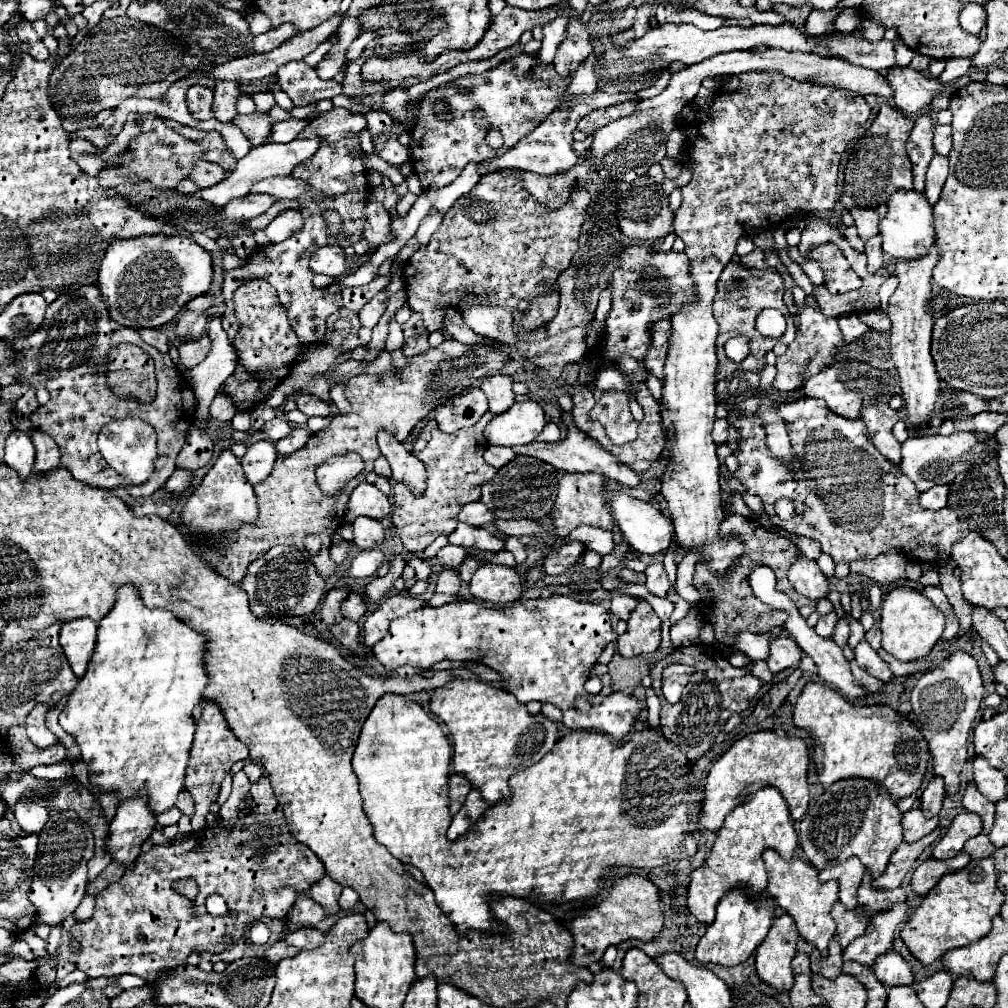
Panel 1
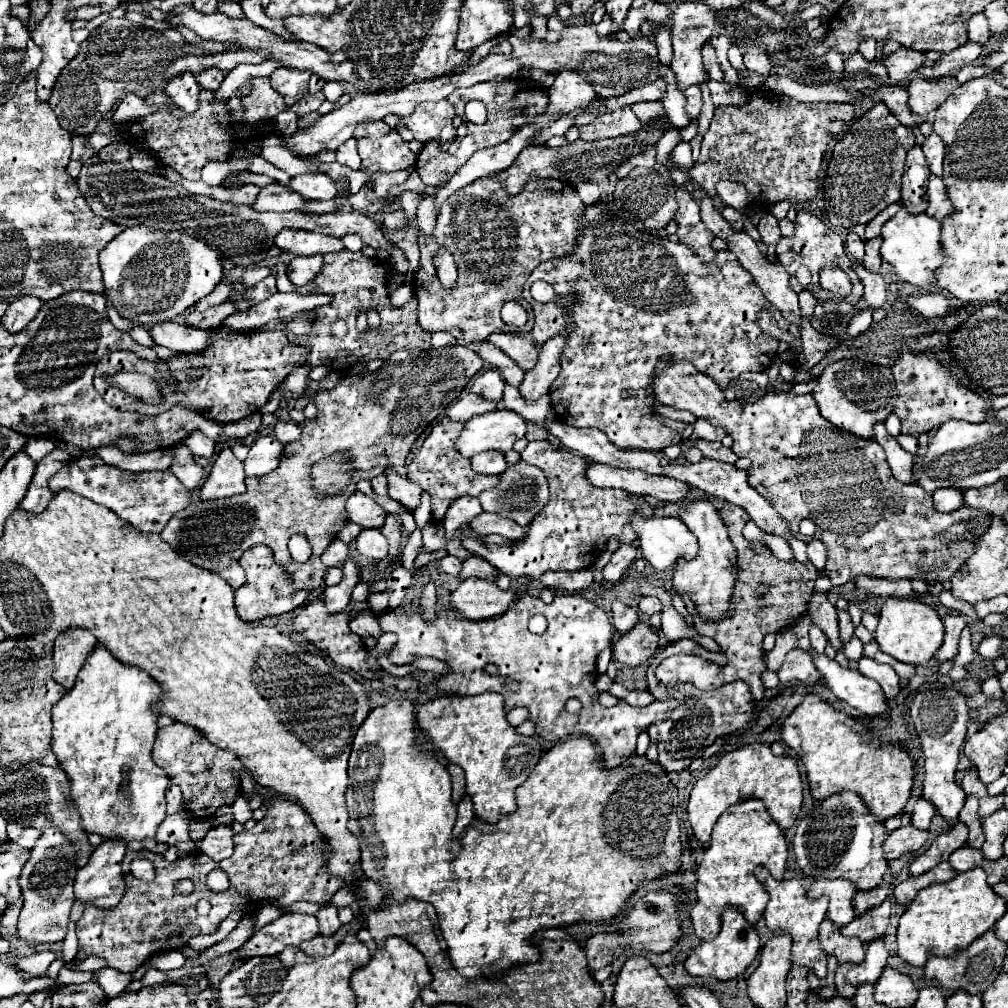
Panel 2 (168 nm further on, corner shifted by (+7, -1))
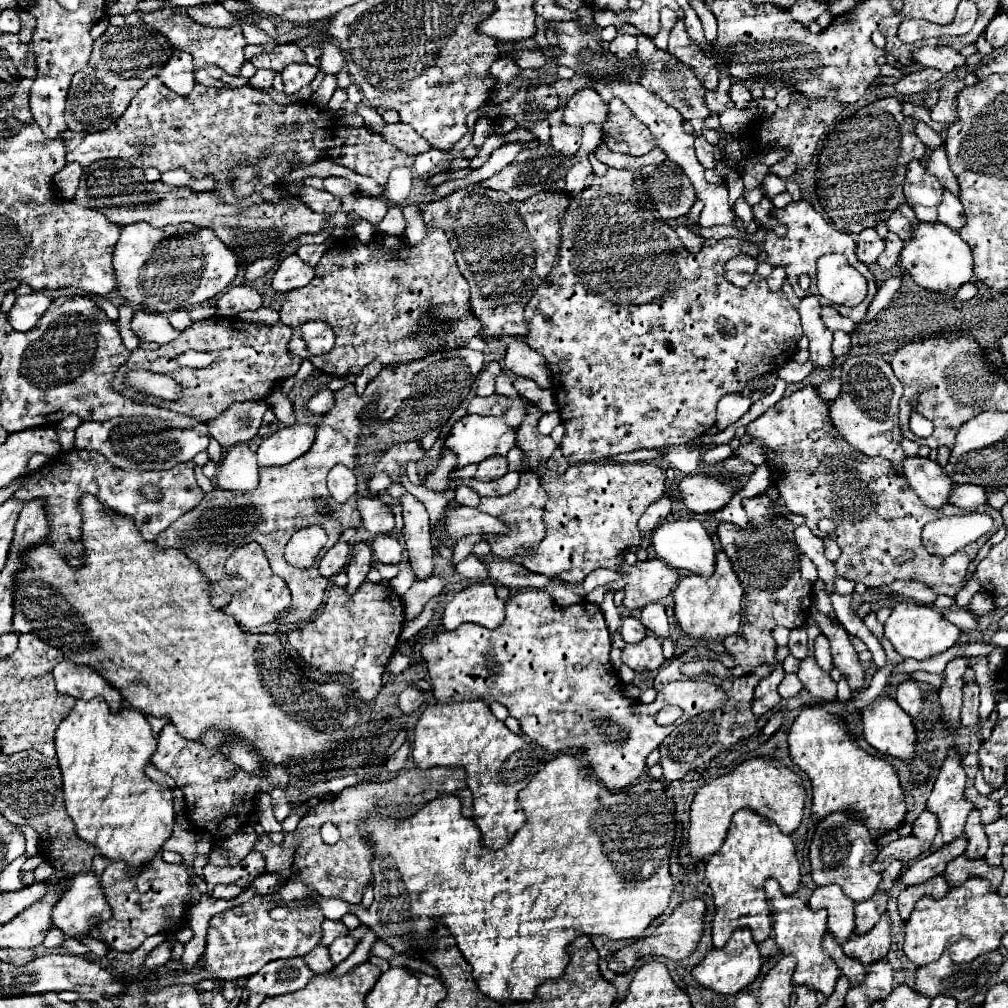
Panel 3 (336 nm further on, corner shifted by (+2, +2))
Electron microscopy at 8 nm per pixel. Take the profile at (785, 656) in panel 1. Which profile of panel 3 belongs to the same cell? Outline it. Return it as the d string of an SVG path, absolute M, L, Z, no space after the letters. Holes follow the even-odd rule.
M809 641L809 659L801 659L797 677L799 677L799 681L803 683L803 687L811 695L817 695L817 697L821 697L825 701L835 699L837 683L829 677L827 671L821 671L821 667L817 667L817 661L815 661L815 655L813 655L813 643L811 641Z

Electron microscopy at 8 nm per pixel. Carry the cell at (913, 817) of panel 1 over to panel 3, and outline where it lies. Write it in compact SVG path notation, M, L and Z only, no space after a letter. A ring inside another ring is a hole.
M909 835L909 837L899 837L897 841L891 841L889 845L885 845L875 863L873 863L873 871L883 871L885 867L889 867L891 861L895 859L901 859L901 861L913 861L915 857L919 857L929 845L921 839L917 839L915 835Z

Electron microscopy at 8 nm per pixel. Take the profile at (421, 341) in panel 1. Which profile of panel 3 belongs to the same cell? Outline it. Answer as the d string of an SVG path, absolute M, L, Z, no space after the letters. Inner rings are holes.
M429 229L425 239L417 245L409 245L401 237L389 237L389 235L373 235L373 239L363 245L357 241L357 237L341 237L335 239L329 251L321 257L321 263L315 267L315 279L295 291L289 291L279 317L281 323L299 329L307 321L323 321L331 325L337 331L335 345L329 353L307 357L311 363L327 375L343 377L343 375L359 375L363 367L371 361L381 361L383 365L391 365L397 361L413 361L421 359L431 351L437 349L451 349L451 347L463 347L471 337L475 337L479 331L479 323L469 315L469 283L461 275L455 257L453 247L449 245L449 239L445 231ZM427 295L453 295L453 307L463 307L463 319L447 319L441 323L433 323L433 319L441 317L441 309L431 305Z

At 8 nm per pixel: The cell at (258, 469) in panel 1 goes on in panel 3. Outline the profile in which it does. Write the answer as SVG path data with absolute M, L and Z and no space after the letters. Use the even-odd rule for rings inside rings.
M297 425L275 431L273 435L261 439L257 449L257 465L259 467L279 467L295 461L305 451L309 451L315 439L315 427Z

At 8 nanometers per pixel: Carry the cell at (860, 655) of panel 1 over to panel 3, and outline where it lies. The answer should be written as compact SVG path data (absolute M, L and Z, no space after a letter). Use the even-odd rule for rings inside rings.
M905 679L897 685L895 691L897 703L901 705L903 711L907 711L911 717L917 717L921 711L921 703L923 703L923 695L921 695L921 687L917 681L913 679Z

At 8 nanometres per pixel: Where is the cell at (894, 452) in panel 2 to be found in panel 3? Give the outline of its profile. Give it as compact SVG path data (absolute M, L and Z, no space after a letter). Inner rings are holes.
M905 457L903 459L903 477L915 491L915 495L929 507L941 507L949 501L949 491L953 481L939 467L939 463L929 457Z

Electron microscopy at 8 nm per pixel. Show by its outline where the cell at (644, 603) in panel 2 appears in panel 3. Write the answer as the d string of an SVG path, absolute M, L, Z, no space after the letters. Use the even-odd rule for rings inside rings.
M653 603L649 607L641 609L641 623L653 631L659 639L669 637L669 623L667 623L667 615L665 615L665 607L659 603Z

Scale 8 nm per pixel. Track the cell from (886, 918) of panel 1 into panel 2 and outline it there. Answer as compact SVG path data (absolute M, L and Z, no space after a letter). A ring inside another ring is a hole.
M884 940L870 942L866 946L866 958L862 964L844 964L836 970L836 992L850 1000L856 994L856 988L860 984L876 984L882 976L882 970L888 960L888 950L884 946ZM852 986L852 988L850 988Z

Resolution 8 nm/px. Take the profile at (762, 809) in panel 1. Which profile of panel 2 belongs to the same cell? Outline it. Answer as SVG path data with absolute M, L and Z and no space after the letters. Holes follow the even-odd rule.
M748 800L732 806L724 812L712 832L710 846L704 850L704 860L698 866L698 902L690 912L696 936L700 940L714 940L720 932L720 918L726 908L738 908L746 920L756 926L762 918L768 892L756 882L754 870L764 866L776 880L782 880L786 872L788 844L784 832L776 826L760 800Z

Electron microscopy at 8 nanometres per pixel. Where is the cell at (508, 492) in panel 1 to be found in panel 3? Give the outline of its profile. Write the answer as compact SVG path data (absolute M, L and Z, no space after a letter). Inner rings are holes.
M523 471L523 481L509 495L483 497L479 509L489 513L489 515L495 515L495 517L503 519L507 525L513 527L507 535L483 536L483 539L491 545L491 553L501 557L501 559L509 559L509 557L515 557L515 555L521 555L521 553L527 553L527 551L535 549L541 543L541 539L545 537L545 525L543 525L545 503L547 503L547 493L541 487L535 471Z

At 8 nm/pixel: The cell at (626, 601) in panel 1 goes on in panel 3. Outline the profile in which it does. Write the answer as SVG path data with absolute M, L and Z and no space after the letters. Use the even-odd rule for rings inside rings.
M631 615L623 619L621 637L625 639L625 643L639 643L645 635L647 635L647 629L645 629L645 625L639 619L635 619Z

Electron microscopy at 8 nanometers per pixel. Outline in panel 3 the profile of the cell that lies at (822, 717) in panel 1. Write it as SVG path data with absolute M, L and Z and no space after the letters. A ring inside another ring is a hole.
M805 707L791 725L789 753L813 783L815 819L823 819L833 811L853 811L869 827L873 839L903 823L907 807L895 767L857 747L841 717L821 707Z

